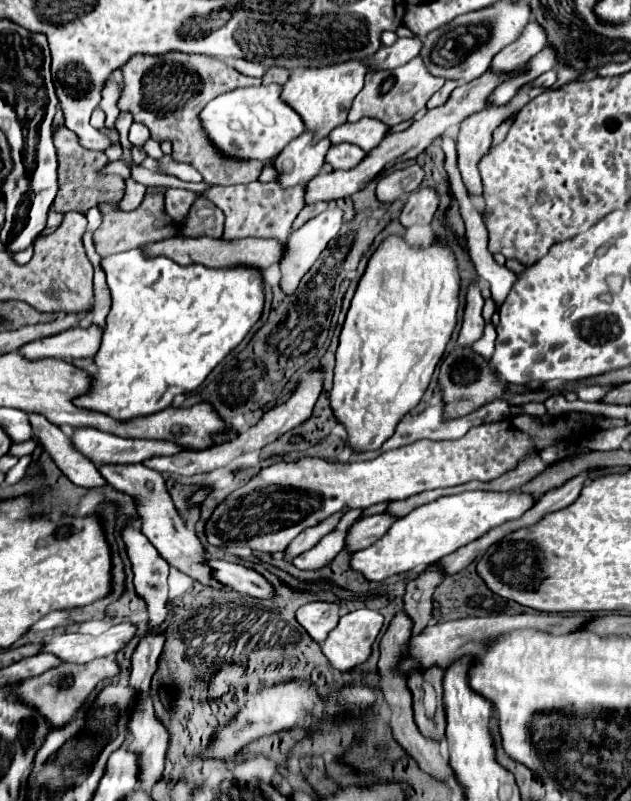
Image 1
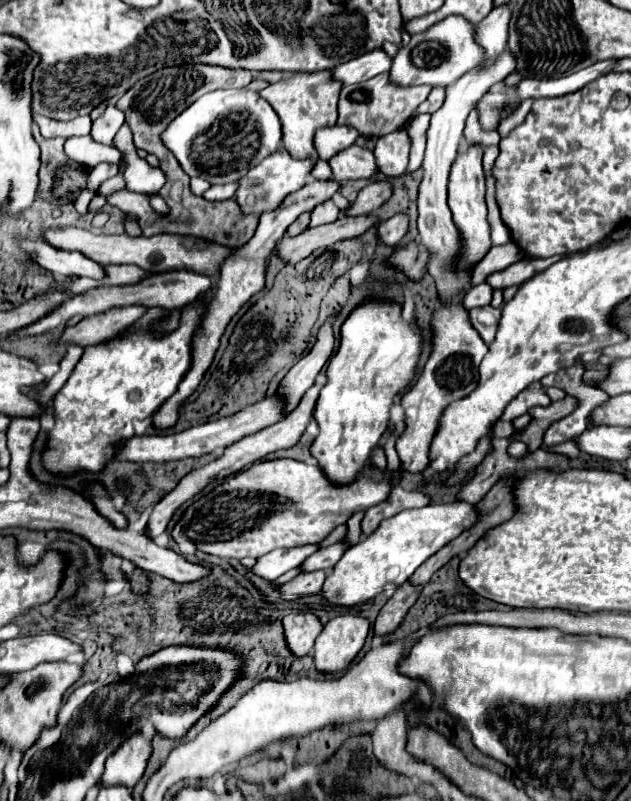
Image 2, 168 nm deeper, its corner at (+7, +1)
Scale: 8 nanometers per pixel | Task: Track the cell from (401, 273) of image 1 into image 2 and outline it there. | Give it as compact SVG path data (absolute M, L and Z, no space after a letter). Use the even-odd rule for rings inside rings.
M367 300L355 308L341 326L341 344L327 368L327 384L315 406L319 434L311 444L311 456L335 486L351 484L371 458L371 450L389 426L393 396L413 380L419 356L429 350L415 320L401 320L401 306Z

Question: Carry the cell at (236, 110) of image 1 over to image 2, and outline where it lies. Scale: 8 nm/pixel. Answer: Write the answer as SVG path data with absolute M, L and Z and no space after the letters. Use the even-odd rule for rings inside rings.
M213 90L195 100L163 132L163 146L173 152L187 176L199 176L209 184L227 184L243 178L255 164L281 148L281 124L259 92Z

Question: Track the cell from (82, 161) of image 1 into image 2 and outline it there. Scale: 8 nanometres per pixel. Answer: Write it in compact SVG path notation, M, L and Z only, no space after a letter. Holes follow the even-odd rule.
M83 168L71 172L71 170L65 170L61 172L59 176L59 184L55 188L55 194L57 196L65 196L65 194L71 194L71 192L81 192L85 190L85 182L87 182L87 172Z

